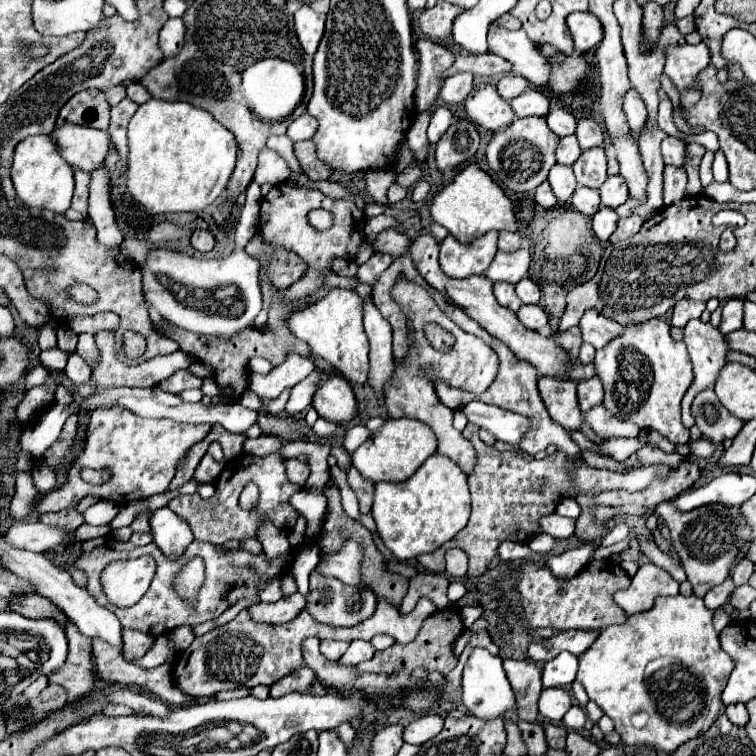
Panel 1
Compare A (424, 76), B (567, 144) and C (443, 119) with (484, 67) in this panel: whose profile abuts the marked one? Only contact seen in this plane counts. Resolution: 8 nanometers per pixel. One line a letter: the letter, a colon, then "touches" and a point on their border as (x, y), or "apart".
A: touches (447, 68)
B: apart
C: apart

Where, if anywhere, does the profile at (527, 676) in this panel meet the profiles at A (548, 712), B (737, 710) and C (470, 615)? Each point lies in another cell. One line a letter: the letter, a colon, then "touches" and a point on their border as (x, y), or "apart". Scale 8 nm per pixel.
A: touches (537, 704)
B: apart
C: apart

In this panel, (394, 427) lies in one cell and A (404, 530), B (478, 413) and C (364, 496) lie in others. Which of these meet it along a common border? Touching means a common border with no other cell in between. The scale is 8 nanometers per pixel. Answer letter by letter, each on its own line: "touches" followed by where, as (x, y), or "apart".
A: touches (408, 477)
B: apart
C: touches (362, 474)

